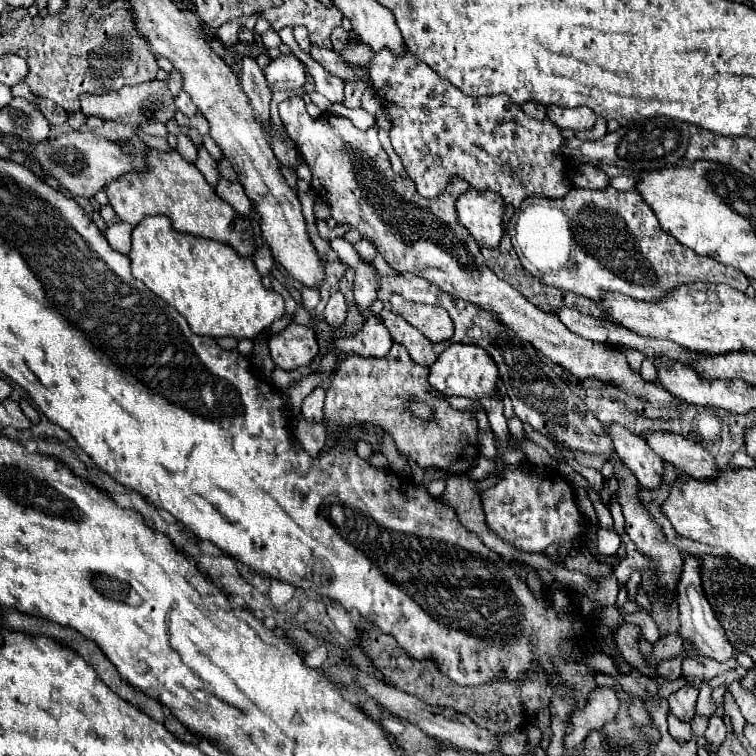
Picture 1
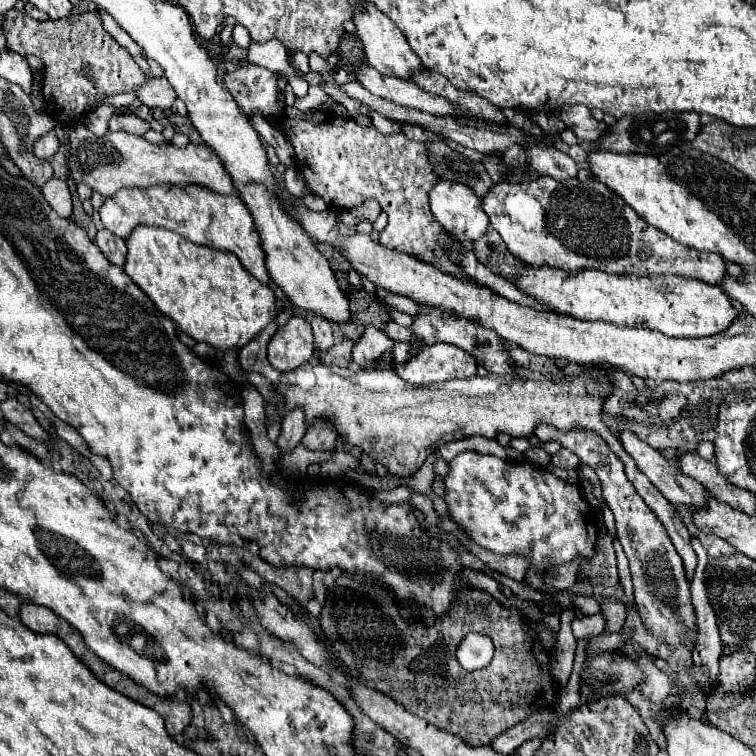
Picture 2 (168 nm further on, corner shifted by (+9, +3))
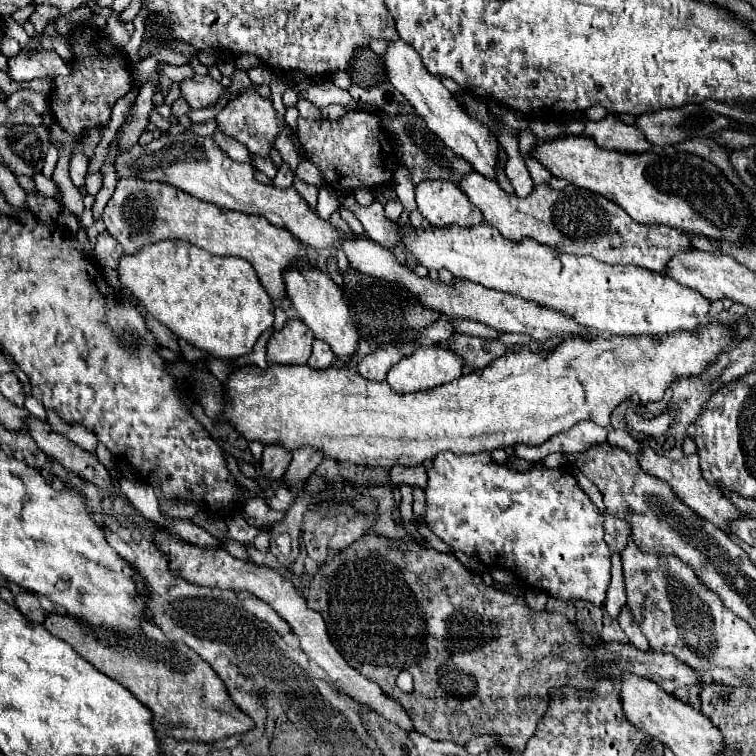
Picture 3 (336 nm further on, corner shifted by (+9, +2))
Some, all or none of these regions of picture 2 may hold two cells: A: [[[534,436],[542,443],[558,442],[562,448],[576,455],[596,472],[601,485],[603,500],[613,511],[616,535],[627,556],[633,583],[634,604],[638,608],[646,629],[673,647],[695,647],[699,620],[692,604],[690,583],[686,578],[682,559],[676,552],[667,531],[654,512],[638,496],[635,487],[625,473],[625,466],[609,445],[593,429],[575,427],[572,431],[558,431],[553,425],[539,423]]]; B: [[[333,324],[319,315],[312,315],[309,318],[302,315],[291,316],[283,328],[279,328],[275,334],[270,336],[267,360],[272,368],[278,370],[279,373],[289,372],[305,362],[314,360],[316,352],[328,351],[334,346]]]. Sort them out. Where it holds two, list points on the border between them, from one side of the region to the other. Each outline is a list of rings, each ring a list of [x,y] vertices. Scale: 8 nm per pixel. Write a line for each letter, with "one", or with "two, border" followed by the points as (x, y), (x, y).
A: one
B: two, border (309, 318), (313, 346), (316, 351)

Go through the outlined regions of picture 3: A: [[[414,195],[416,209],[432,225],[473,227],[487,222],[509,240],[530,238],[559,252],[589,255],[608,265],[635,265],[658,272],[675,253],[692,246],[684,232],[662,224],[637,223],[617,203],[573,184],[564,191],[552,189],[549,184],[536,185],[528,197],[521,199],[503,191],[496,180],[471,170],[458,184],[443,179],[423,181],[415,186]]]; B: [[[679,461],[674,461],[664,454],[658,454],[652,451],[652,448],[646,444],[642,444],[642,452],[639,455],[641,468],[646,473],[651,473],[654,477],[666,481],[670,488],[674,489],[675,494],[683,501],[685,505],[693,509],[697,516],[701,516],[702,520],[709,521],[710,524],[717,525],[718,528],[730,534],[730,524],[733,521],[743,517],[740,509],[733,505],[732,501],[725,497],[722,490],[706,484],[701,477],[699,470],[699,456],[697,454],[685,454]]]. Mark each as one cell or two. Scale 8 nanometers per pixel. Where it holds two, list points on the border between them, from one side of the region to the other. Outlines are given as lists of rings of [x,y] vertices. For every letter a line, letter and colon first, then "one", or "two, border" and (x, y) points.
A: two, border (458, 184), (458, 188), (480, 212), (484, 221)
B: one

